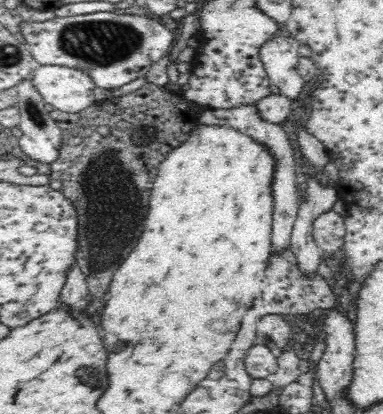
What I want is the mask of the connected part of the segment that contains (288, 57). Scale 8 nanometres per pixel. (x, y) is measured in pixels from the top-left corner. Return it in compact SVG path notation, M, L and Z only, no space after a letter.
M287 34L271 37L267 42L264 42L259 49L259 56L264 64L267 76L272 84L276 85L280 90L280 94L289 97L291 101L297 101L302 92L302 87L306 81L300 74L299 63L300 53L298 47L301 43Z

